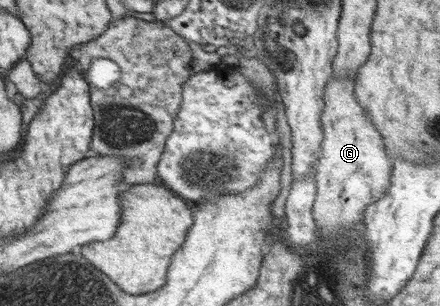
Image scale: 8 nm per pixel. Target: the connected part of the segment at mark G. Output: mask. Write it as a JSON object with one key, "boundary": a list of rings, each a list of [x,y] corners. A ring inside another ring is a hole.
{"boundary":[[[332,76],[326,83],[324,96],[324,110],[322,110],[321,123],[324,134],[321,143],[321,155],[315,166],[316,197],[312,213],[316,225],[324,237],[342,235],[354,227],[354,223],[364,215],[364,209],[378,201],[390,187],[390,159],[384,149],[384,141],[380,133],[374,129],[366,109],[360,107],[356,101],[355,82],[352,78],[337,78]]]}

